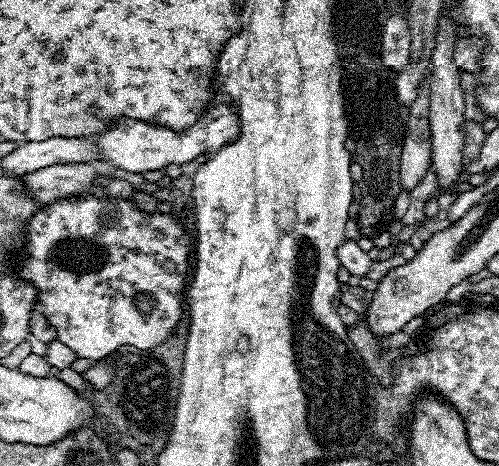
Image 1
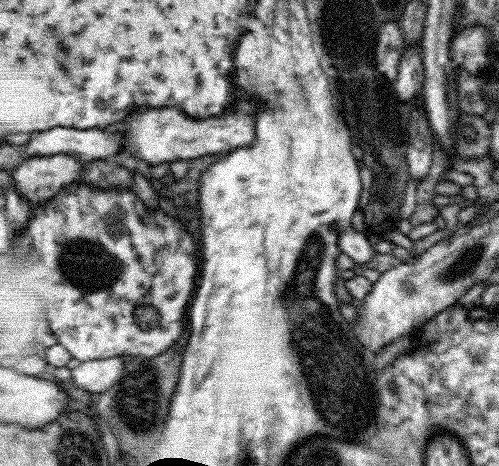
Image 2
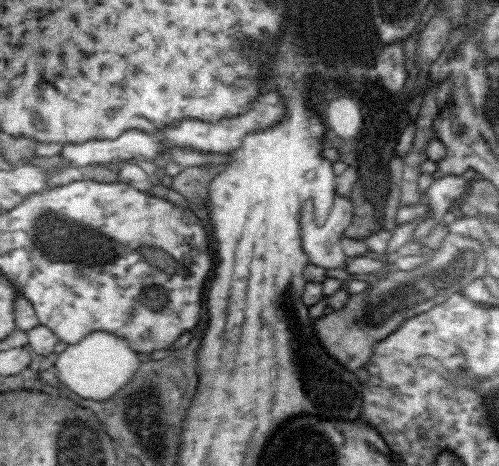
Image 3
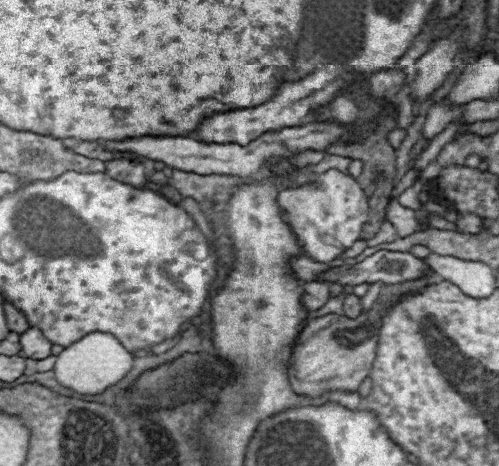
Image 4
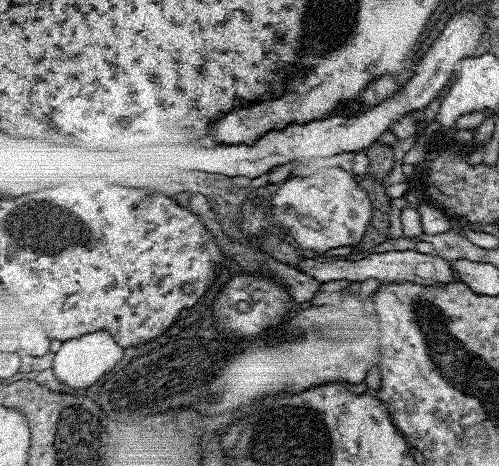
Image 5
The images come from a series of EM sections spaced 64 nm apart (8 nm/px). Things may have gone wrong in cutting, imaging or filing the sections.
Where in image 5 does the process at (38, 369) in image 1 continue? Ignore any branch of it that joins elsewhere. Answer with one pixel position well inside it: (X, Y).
(6, 366)

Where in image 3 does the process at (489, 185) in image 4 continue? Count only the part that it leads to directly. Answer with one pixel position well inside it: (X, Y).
(484, 199)

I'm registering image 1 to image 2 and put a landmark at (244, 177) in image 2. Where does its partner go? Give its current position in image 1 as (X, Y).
(235, 178)

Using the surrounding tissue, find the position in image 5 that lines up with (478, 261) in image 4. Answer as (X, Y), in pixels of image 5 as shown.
(486, 262)

